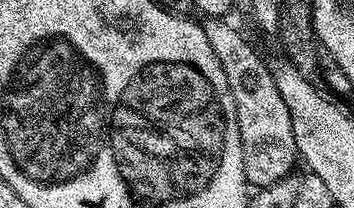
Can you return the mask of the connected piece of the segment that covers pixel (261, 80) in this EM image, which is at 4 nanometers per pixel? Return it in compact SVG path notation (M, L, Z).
M208 17L202 26L222 73L226 73L226 85L234 97L234 109L238 113L238 133L242 137L244 172L249 184L259 189L274 185L275 182L293 174L292 166L298 163L294 129L290 125L290 109L278 93L273 68L264 64L264 59L248 44L248 39L236 27L228 24L224 17Z

